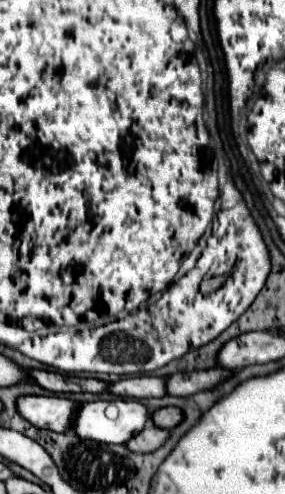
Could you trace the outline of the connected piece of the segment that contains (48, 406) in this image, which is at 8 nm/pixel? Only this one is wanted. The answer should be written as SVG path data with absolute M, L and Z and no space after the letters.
M22 395L16 399L16 411L22 419L38 429L66 433L76 403L56 395Z

